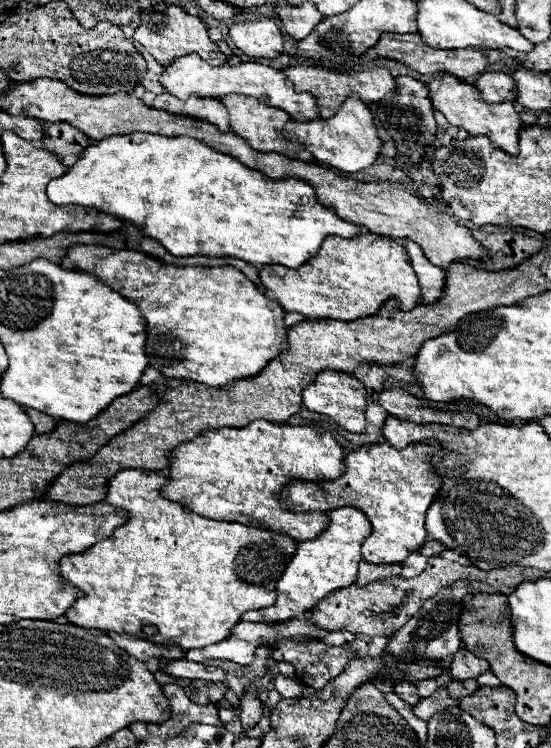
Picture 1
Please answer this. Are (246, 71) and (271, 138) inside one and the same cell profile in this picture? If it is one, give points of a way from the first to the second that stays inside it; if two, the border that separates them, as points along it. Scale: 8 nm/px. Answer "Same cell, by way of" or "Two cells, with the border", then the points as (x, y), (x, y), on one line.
Two cells, with the border (221, 99), (229, 94), (252, 96), (259, 100), (259, 102), (263, 102), (264, 105), (274, 106), (288, 112), (290, 119)

